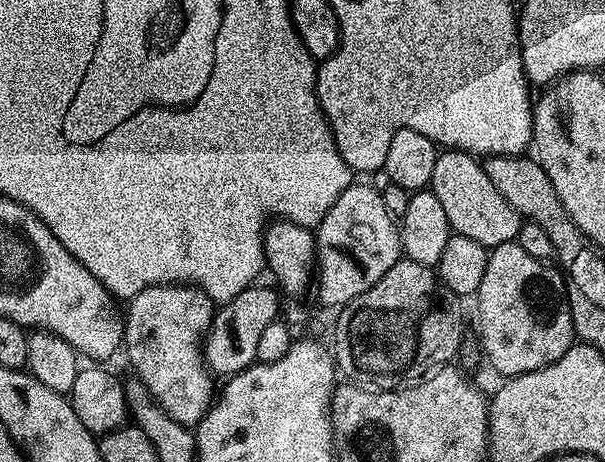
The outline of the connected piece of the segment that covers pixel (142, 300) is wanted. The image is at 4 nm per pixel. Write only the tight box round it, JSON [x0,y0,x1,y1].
[124,283,214,428]

